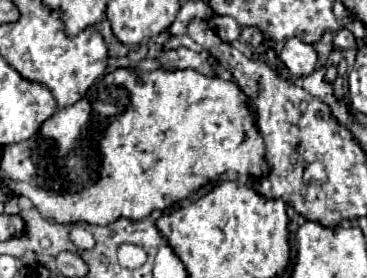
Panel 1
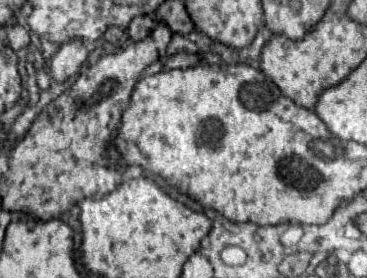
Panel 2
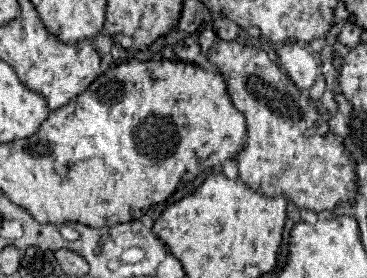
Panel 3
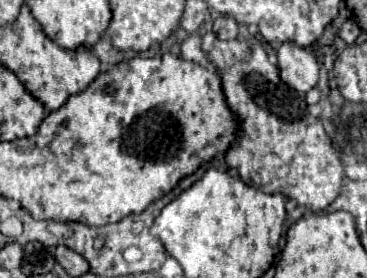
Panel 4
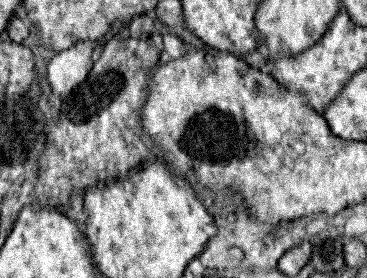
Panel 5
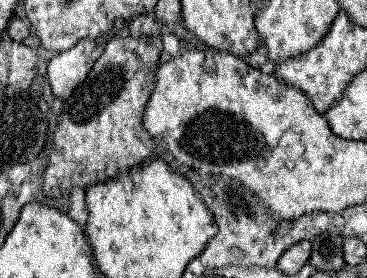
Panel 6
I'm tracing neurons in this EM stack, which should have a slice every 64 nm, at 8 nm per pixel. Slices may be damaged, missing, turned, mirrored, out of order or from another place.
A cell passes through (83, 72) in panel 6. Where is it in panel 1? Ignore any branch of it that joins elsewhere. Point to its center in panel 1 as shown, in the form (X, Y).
(300, 60)

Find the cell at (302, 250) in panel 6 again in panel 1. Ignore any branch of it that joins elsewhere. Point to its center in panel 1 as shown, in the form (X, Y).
(69, 265)

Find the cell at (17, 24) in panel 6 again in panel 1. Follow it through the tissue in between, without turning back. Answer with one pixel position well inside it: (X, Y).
(343, 40)

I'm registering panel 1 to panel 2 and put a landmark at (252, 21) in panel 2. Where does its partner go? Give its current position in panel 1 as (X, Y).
(114, 21)

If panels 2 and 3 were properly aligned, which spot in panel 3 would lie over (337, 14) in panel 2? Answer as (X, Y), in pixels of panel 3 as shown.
(29, 14)

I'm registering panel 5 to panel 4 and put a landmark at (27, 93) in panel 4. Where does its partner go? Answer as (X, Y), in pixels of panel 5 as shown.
(339, 93)

